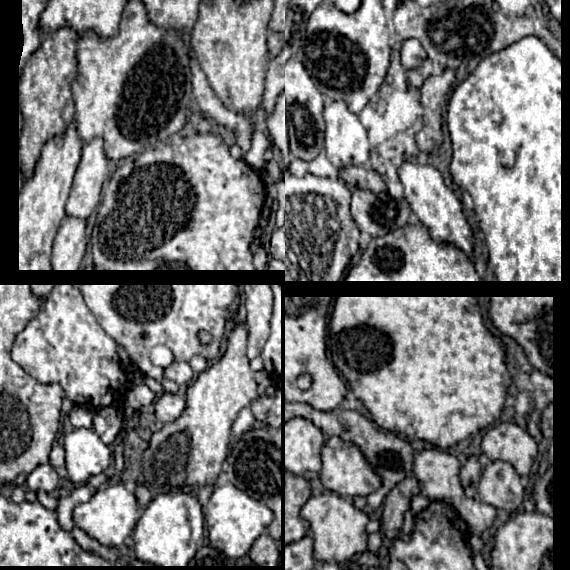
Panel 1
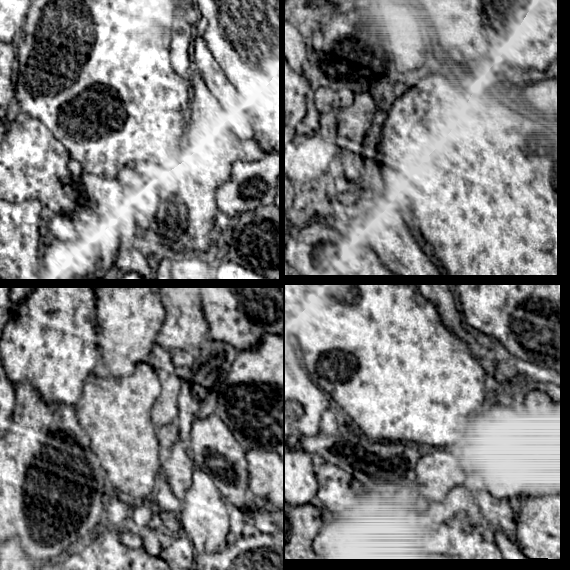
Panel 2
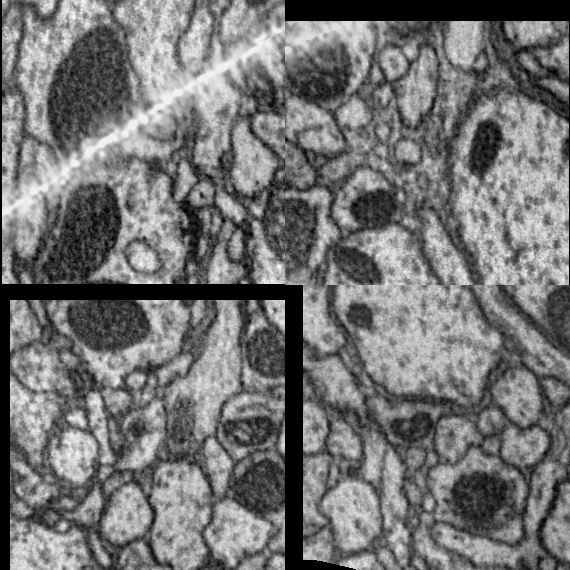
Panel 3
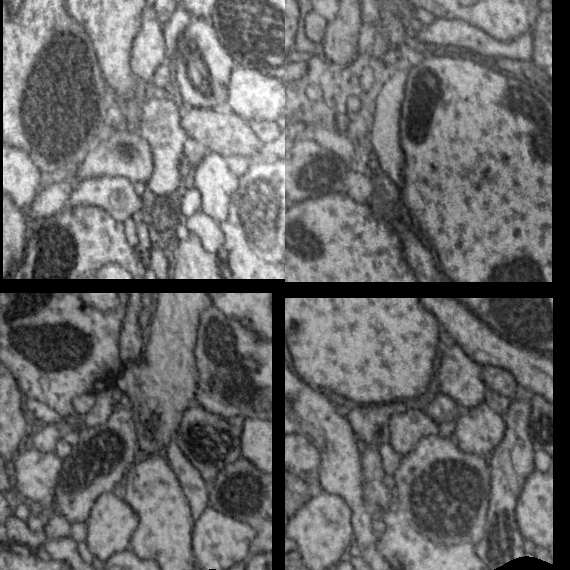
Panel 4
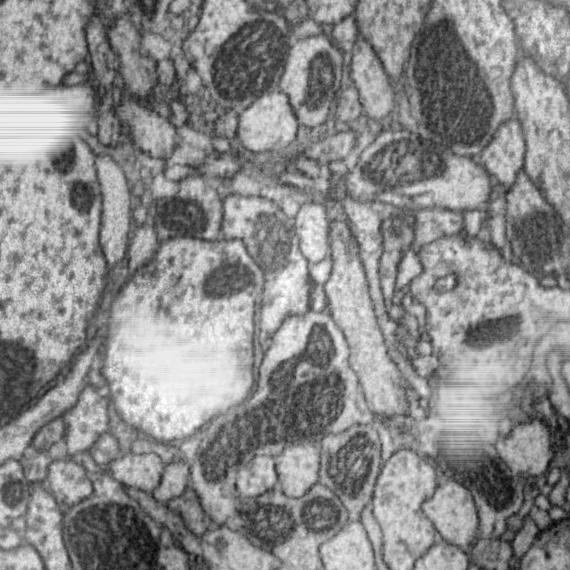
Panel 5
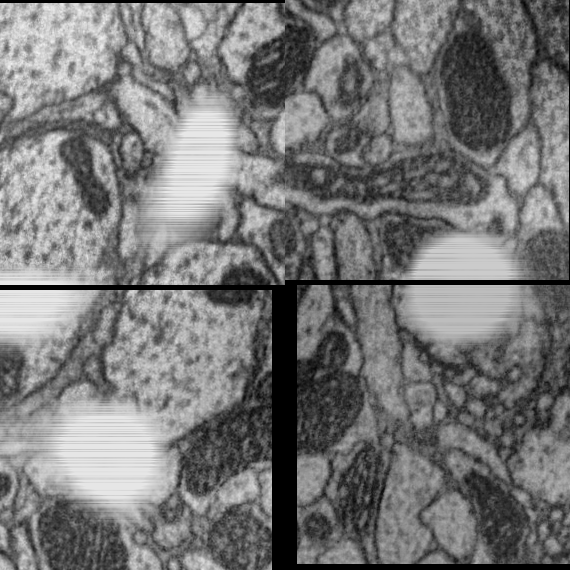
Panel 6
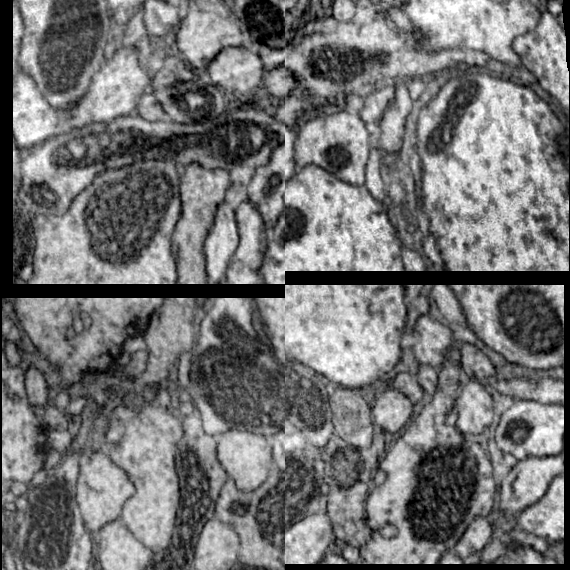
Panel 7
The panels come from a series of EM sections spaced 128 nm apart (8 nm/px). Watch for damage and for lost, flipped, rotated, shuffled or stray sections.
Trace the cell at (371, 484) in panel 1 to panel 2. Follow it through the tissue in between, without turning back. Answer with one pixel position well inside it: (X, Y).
(334, 492)

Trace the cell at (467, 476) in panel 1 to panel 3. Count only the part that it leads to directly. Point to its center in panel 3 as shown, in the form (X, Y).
(491, 422)

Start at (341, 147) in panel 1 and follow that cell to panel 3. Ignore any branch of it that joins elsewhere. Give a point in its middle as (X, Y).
(312, 128)

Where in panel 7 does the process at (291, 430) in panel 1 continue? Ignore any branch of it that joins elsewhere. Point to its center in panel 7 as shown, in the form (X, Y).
(247, 457)

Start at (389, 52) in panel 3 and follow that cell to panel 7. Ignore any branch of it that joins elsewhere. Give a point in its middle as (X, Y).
(343, 7)

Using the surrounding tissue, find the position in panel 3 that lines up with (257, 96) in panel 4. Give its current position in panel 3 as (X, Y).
(304, 115)

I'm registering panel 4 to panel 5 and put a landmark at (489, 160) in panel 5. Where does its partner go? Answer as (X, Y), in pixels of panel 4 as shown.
(34, 158)

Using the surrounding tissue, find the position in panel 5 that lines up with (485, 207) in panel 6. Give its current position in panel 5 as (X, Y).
(469, 183)

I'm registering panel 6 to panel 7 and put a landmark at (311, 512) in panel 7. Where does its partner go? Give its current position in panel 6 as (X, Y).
(211, 564)

